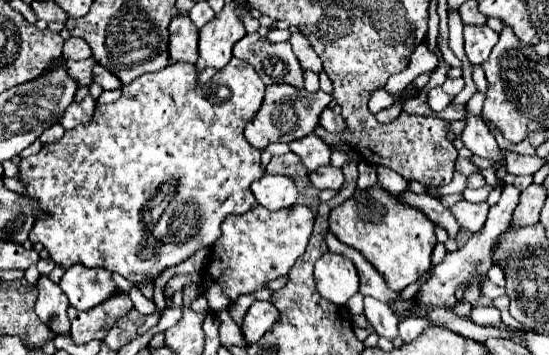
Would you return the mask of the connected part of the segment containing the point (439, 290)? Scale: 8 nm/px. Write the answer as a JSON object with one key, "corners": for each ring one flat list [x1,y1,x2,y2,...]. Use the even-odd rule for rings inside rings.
{"corners":[[505,186,505,190,501,192,501,198,495,206,491,206,487,222,483,226,481,232,475,232,467,244,455,252,449,252,441,264,431,268,429,278,419,286,419,292,413,296,415,304,421,310,435,310,435,306,439,308,453,308,457,302,469,302,469,304,477,304,483,298,481,292,481,278,487,278,487,272,495,266,491,254,497,250,499,246,499,236,509,228,511,222,511,214,519,202,519,190,513,186]]}

